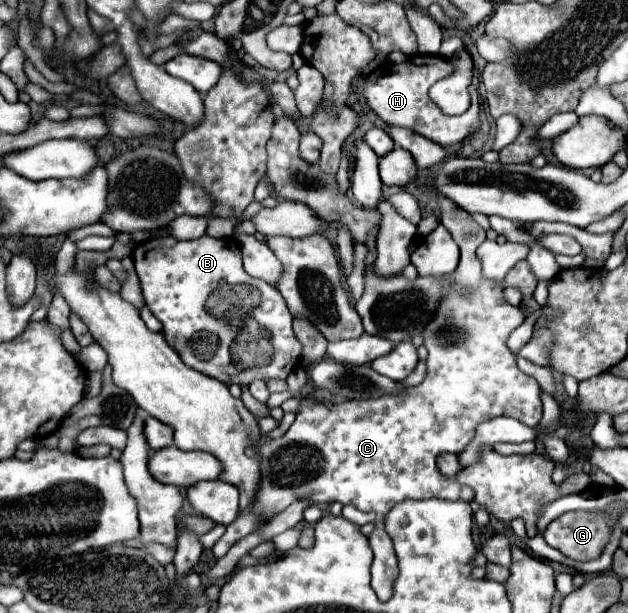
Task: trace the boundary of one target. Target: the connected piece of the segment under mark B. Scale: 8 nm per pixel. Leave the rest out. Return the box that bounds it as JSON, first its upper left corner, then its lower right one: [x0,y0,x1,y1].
[133,235,301,385]

